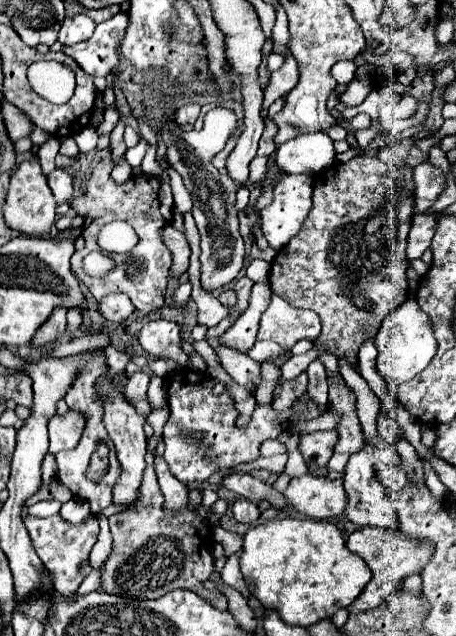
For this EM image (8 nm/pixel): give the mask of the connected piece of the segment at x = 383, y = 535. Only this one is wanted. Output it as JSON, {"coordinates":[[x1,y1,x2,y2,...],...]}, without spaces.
{"coordinates":[[362,527,362,529,354,531,346,539,346,547,348,547,348,551,356,553,358,557,362,557,364,563,372,571,370,583,364,587,364,591,360,593,360,597,348,607,348,613,350,615,378,607,386,597,390,597,396,589,402,587,402,581,408,575,420,573,422,565,432,557,432,551,434,551,434,547,432,547,430,541,410,539,404,533,400,533,400,531,396,531,396,535,394,535,394,533,384,531,384,529,378,529,378,527]]}

